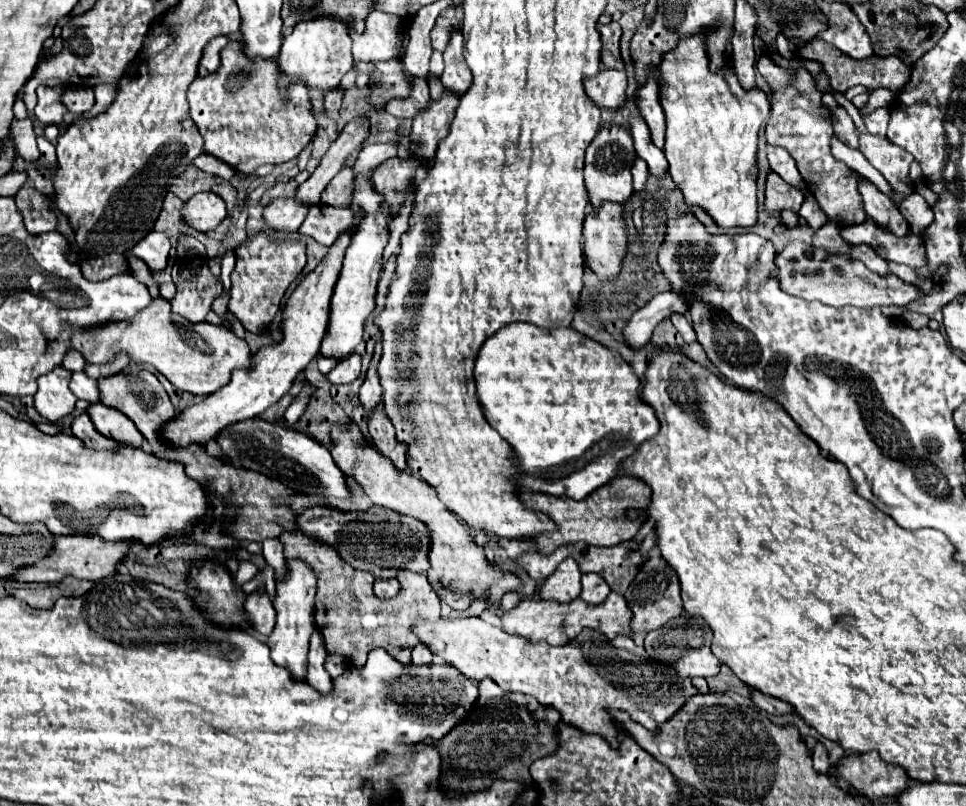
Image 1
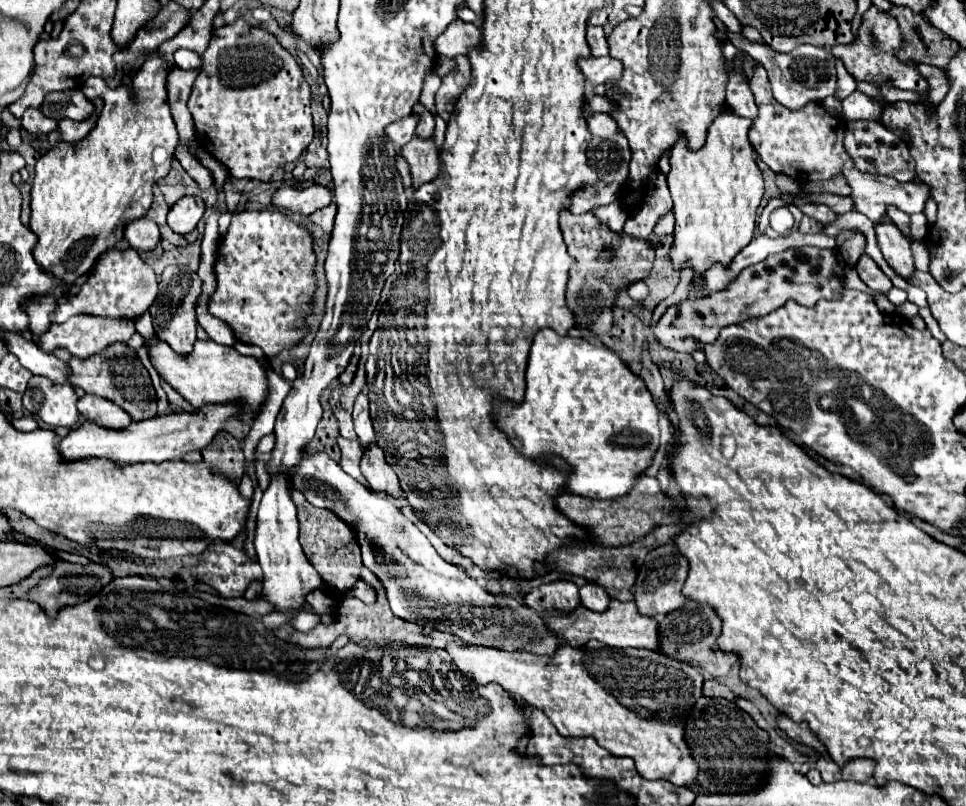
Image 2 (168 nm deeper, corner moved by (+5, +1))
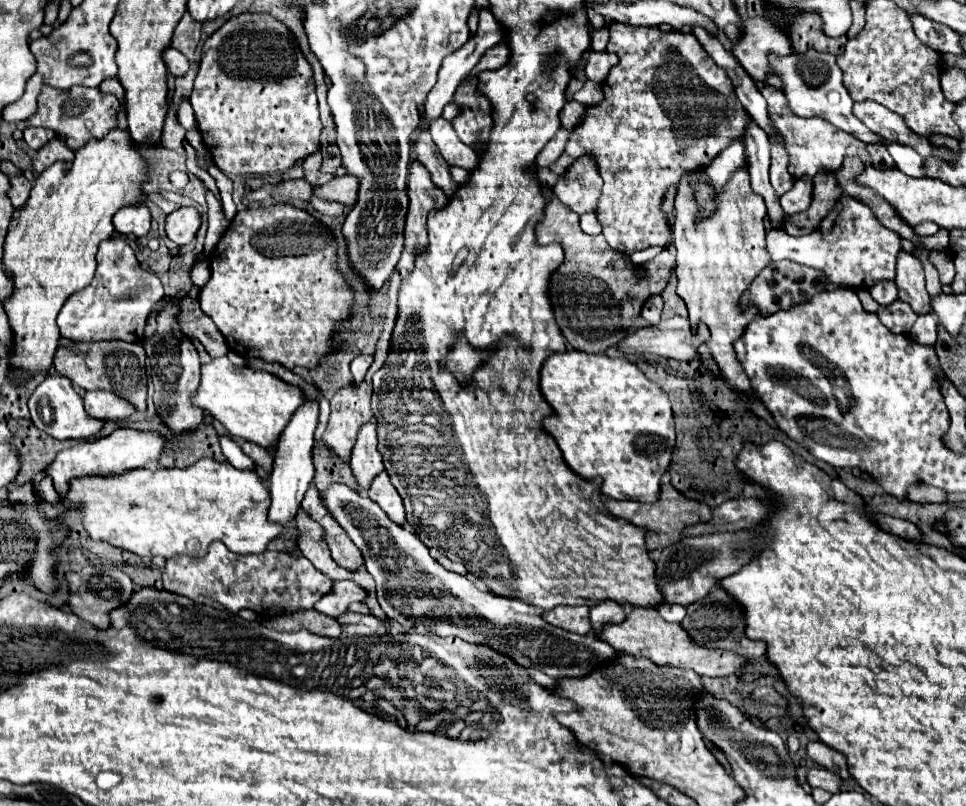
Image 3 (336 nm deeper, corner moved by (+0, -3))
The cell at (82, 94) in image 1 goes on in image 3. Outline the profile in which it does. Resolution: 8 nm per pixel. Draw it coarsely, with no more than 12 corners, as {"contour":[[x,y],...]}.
{"contour":[[43,86],[25,126],[71,150],[119,126],[121,102],[99,88]]}

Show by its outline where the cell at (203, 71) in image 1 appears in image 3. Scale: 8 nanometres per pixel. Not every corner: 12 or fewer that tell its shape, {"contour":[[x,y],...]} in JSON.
{"contour":[[171,46],[163,52],[163,62],[175,78],[189,70],[189,60]]}

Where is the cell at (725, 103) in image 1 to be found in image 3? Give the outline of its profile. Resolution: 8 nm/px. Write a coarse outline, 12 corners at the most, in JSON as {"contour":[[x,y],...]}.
{"contour":[[737,140],[699,172],[715,216],[675,198],[677,294],[737,396],[757,400],[733,344],[759,314],[739,300],[771,264],[765,202]]}

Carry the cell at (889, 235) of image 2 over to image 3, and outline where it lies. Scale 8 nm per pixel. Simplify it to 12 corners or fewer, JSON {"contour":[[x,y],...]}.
{"contour":[[897,258],[899,300],[915,314],[931,312],[921,260]]}

